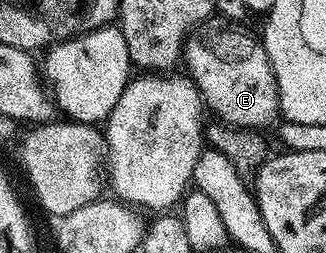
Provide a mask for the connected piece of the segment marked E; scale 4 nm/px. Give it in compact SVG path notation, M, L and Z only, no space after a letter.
M223 17L205 19L185 39L182 59L188 62L187 74L200 91L203 106L211 114L213 111L219 122L230 127L265 129L280 115L278 81L261 36L244 25Z

